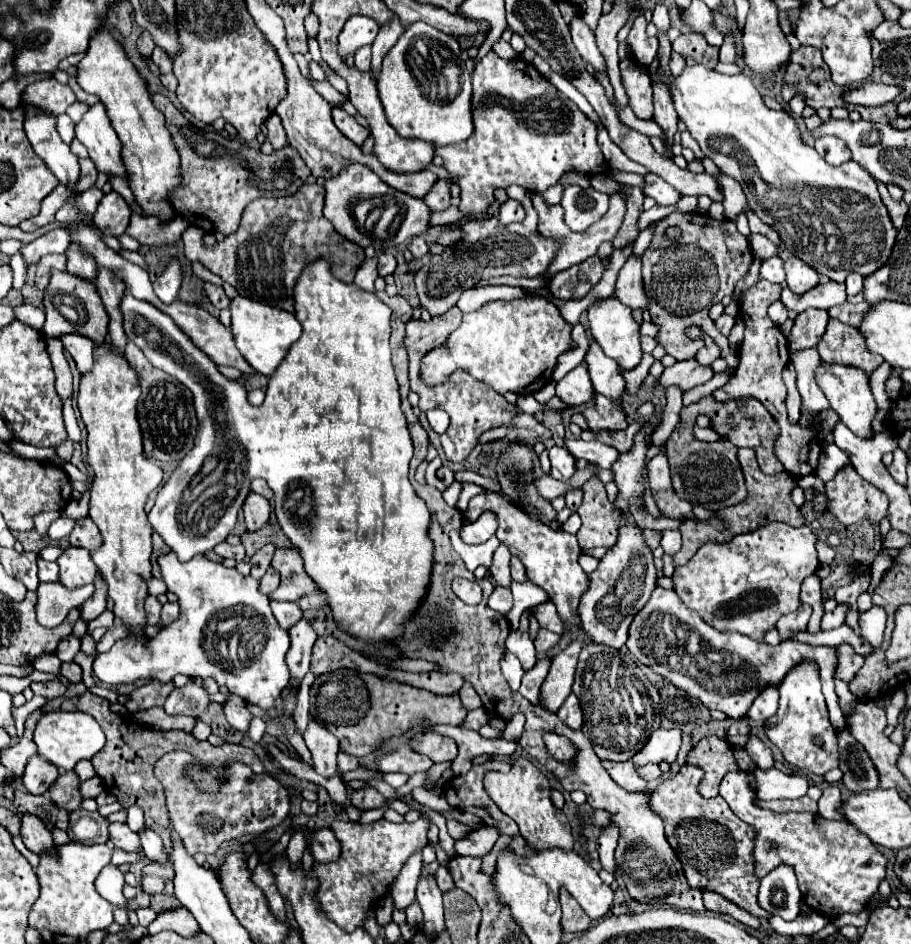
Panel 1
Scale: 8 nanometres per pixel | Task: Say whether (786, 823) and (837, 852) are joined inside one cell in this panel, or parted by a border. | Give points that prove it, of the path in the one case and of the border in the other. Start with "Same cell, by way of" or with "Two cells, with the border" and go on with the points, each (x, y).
Same cell, by way of (810, 838)

